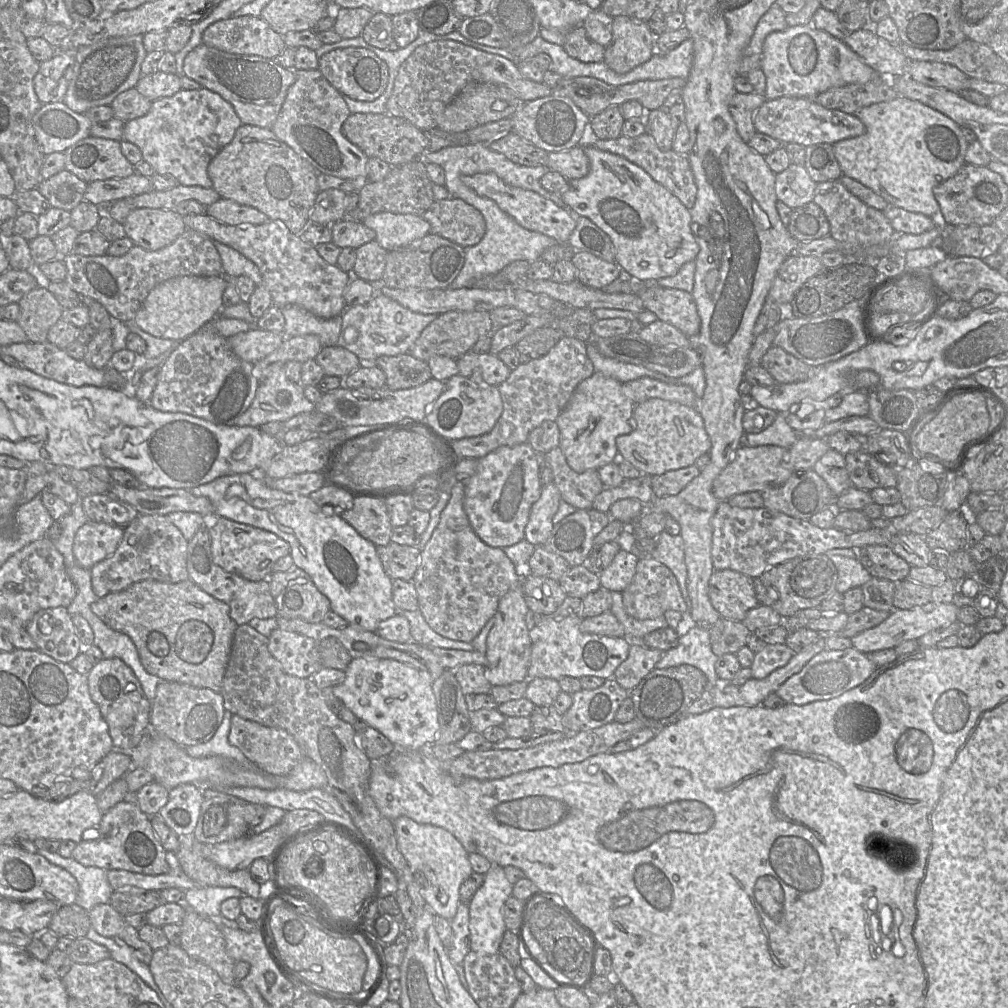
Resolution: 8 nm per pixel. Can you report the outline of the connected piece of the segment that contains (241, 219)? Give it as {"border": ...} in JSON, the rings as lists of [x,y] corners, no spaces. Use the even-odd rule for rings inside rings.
{"border":[[[222,197],[206,207],[206,214],[229,225],[259,225],[270,221],[258,209]]]}

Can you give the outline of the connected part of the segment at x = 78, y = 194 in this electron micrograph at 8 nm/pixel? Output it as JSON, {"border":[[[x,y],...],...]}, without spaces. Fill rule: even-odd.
{"border":[[[63,169],[59,173],[42,180],[37,189],[48,200],[51,207],[71,212],[85,200],[88,183]]]}

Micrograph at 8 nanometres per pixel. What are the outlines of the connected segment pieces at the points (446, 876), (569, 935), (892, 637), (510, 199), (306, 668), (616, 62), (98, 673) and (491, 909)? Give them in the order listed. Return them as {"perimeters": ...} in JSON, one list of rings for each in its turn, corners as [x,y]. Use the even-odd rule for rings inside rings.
{"perimeters":[[[[400,816],[392,823],[399,851],[407,861],[425,903],[436,915],[451,920],[460,903],[460,886],[473,872],[469,853],[457,838],[444,828],[420,824],[406,816]]],[[[557,896],[556,905],[537,898],[523,915],[519,930],[519,955],[521,959],[531,958],[554,979],[569,978],[573,985],[585,985],[591,976],[595,947],[591,939],[581,932],[564,914],[565,904]]],[[[929,602],[911,609],[892,610],[889,617],[881,624],[852,637],[852,646],[863,653],[894,649],[905,641],[917,640],[930,631],[945,628],[956,622],[958,609],[959,607],[953,603]]],[[[493,172],[462,176],[462,182],[478,195],[496,202],[502,211],[515,219],[522,227],[548,235],[558,243],[567,244],[575,229],[576,220],[567,210],[534,191],[506,184]]],[[[275,628],[269,638],[269,651],[284,671],[300,678],[312,678],[323,665],[318,641],[297,632]]],[[[626,14],[614,17],[612,39],[605,47],[603,61],[616,73],[625,74],[656,52],[655,37],[645,21]]],[[[102,658],[93,664],[87,679],[90,697],[108,724],[114,749],[133,750],[150,729],[150,701],[133,670],[119,658]]],[[[493,865],[484,876],[483,884],[468,903],[470,950],[478,955],[493,955],[499,953],[501,940],[507,930],[504,922],[503,906],[512,895],[513,885],[508,881],[504,868],[498,865]]]]}

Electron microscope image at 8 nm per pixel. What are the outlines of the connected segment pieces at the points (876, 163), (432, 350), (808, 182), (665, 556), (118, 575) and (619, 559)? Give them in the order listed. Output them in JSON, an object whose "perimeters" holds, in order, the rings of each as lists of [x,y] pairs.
{"perimeters":[[[[902,96],[866,106],[854,115],[865,125],[866,132],[861,136],[843,139],[832,144],[843,175],[870,188],[884,198],[889,205],[932,217],[936,226],[946,225],[943,222],[943,216],[939,214],[940,207],[933,189],[939,183],[954,176],[966,163],[965,155],[969,143],[961,127],[941,112]]],[[[488,310],[447,311],[437,315],[424,328],[409,353],[426,362],[433,356],[447,356],[459,359],[469,352],[481,337],[493,333],[494,329],[489,312]]],[[[791,163],[784,171],[776,174],[775,192],[778,200],[794,209],[813,201],[816,185],[804,165]]],[[[662,531],[654,539],[651,557],[666,565],[675,575],[682,596],[690,608],[690,598],[687,590],[687,567],[685,563],[684,541],[682,536],[671,535]]],[[[138,515],[124,527],[123,537],[115,552],[90,568],[93,592],[100,598],[146,579],[169,583],[189,579],[188,542],[167,515]]],[[[621,549],[611,564],[599,574],[601,587],[623,593],[636,573],[638,561],[636,555]]]]}

